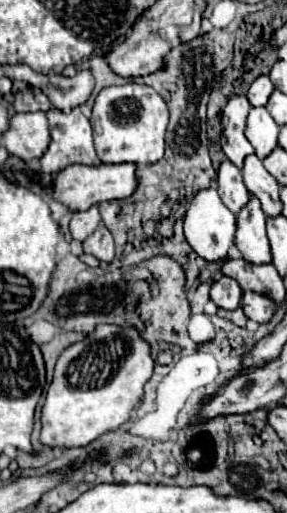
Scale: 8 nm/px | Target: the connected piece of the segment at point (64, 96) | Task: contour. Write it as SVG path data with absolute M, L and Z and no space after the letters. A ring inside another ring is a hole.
M82 70L72 78L66 78L62 74L56 76L38 74L34 78L34 84L40 86L40 90L50 98L54 108L68 112L90 98L94 90L94 76L90 70Z

